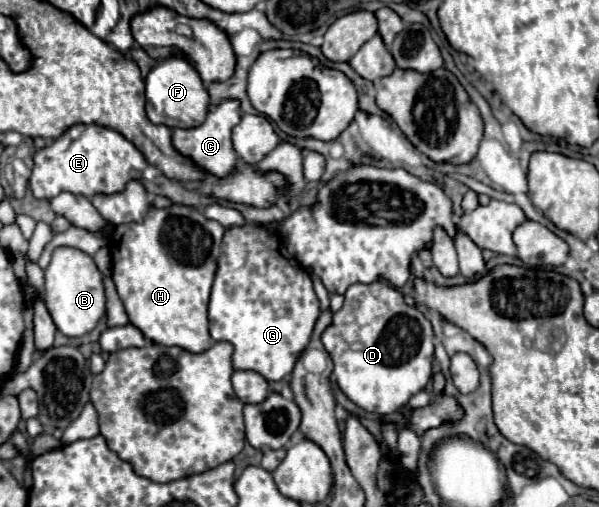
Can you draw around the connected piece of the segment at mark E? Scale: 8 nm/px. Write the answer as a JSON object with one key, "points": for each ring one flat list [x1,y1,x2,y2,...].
{"points":[[73,125,51,145,35,153,31,191,37,199,53,199,63,191,93,197,97,193,119,193,131,179,141,179,147,161,141,151,121,133,101,125]]}

